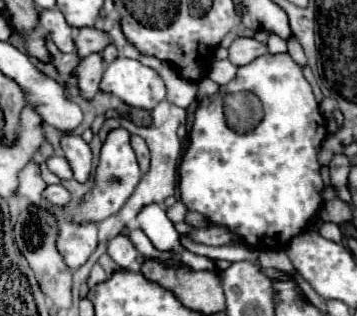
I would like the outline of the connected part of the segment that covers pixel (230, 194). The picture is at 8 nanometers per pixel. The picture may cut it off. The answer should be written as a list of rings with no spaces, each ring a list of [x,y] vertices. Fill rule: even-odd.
[[[265,54],[247,66],[239,66],[237,76],[219,88],[213,96],[199,102],[189,130],[189,144],[179,164],[179,200],[191,212],[203,214],[211,226],[229,228],[243,244],[263,248],[285,248],[291,238],[307,230],[311,218],[323,204],[323,180],[319,174],[317,150],[327,136],[327,122],[311,92],[303,70],[289,54]],[[235,90],[251,90],[261,102],[265,118],[251,134],[235,134],[223,120],[223,96]]]

